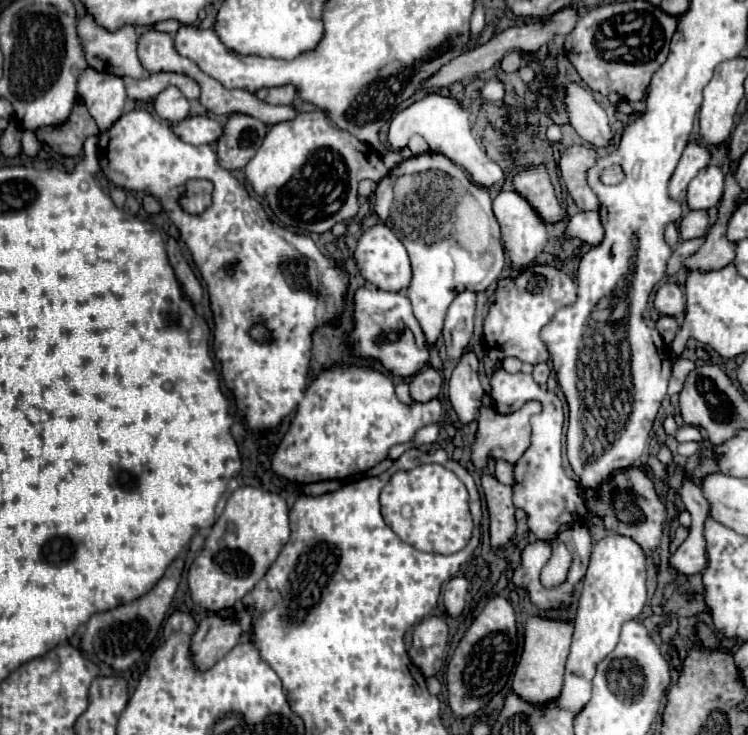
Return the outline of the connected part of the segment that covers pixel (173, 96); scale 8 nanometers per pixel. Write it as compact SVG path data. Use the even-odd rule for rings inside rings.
M166 87L156 99L154 99L154 109L156 113L168 121L168 123L178 123L188 117L188 99L182 95L178 87Z

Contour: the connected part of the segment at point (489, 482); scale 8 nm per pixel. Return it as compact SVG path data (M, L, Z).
M484 473L482 489L490 513L490 543L494 549L506 545L516 533L516 507L512 503L512 487L498 483L496 477Z

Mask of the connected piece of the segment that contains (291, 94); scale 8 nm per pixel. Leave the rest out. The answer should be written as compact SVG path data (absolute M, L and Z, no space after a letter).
M292 85L266 87L266 89L260 89L256 95L272 105L292 105L296 99L296 87L292 87Z

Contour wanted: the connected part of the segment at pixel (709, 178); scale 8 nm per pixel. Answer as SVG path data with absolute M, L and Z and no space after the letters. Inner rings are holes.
M716 165L704 167L688 185L690 209L712 209L720 203L724 191L724 173Z

